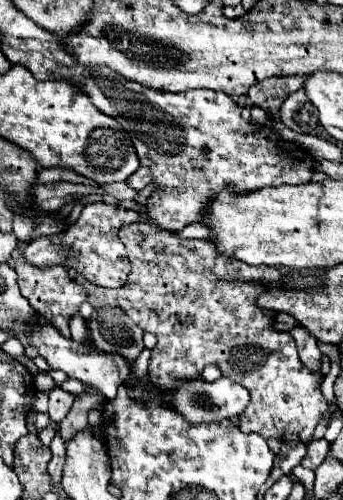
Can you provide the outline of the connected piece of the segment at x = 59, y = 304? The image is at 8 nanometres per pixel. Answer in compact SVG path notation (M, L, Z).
M18 257L16 261L16 273L18 273L18 287L20 293L30 301L30 305L42 313L64 337L70 337L70 317L74 313L78 313L80 305L86 301L86 291L82 291L82 287L70 279L68 271L58 265L58 267L34 267L30 263L26 263L22 257Z

